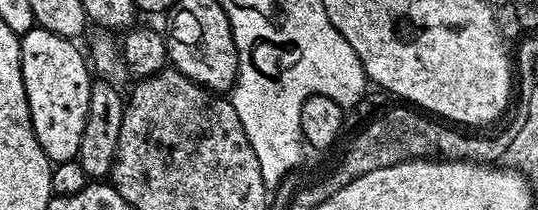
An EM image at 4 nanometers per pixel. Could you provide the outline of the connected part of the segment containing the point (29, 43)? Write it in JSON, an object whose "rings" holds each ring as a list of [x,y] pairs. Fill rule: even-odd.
{"rings":[[[38,27],[22,34],[21,71],[25,83],[25,95],[29,99],[29,111],[37,143],[53,163],[73,161],[81,147],[81,131],[89,115],[89,91],[93,80],[88,58],[78,49],[74,40]]]}

